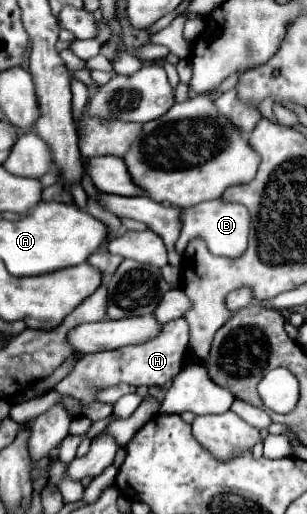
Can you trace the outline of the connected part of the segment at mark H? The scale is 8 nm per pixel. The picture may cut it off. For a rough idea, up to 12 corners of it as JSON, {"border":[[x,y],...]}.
{"border":[[188,323],[142,345],[88,353],[54,387],[80,407],[118,383],[158,385],[182,371]]}

